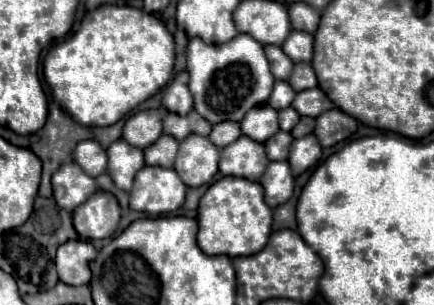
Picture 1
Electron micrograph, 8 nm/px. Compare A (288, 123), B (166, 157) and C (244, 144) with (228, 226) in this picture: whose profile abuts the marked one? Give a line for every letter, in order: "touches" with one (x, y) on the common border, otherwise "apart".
A: apart
B: apart
C: touches (239, 176)

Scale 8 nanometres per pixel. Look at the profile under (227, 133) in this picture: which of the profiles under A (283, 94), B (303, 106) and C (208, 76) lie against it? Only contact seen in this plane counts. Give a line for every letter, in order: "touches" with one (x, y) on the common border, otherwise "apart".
A: apart
B: apart
C: touches (226, 120)

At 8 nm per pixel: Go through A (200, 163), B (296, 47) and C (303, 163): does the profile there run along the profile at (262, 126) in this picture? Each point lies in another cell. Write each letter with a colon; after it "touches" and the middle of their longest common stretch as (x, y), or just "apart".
A: apart
B: apart
C: apart

